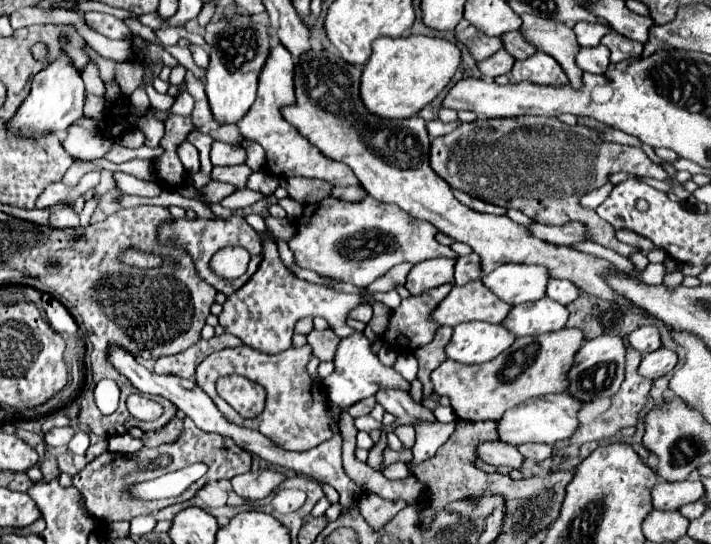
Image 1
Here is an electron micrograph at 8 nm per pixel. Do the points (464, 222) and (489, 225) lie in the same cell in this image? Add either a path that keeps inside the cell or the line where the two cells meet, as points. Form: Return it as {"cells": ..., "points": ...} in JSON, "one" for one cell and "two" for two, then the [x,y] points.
{"cells":"one","points":[[476,223]]}

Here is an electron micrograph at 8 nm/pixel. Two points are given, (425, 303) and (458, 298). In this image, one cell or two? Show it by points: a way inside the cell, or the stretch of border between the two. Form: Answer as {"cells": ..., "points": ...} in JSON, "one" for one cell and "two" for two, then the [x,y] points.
{"cells":"two","points":[[439,327],[430,320],[430,314],[452,291],[453,285]]}

